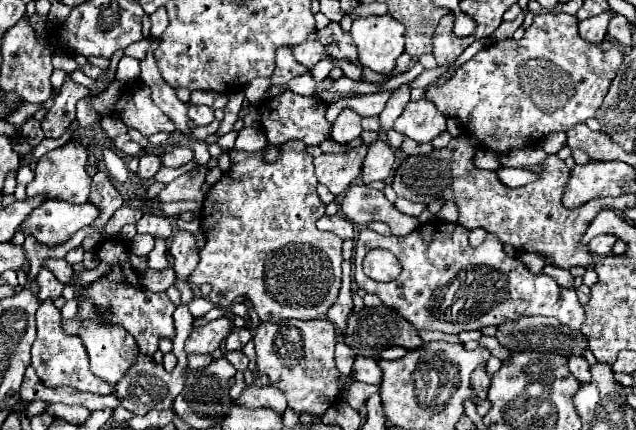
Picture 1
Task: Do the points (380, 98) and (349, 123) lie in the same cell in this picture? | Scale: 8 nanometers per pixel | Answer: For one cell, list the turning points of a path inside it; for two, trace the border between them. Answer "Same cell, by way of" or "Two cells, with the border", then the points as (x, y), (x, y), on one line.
Two cells, with the border (333, 124), (342, 110), (347, 108), (355, 111), (363, 118)

